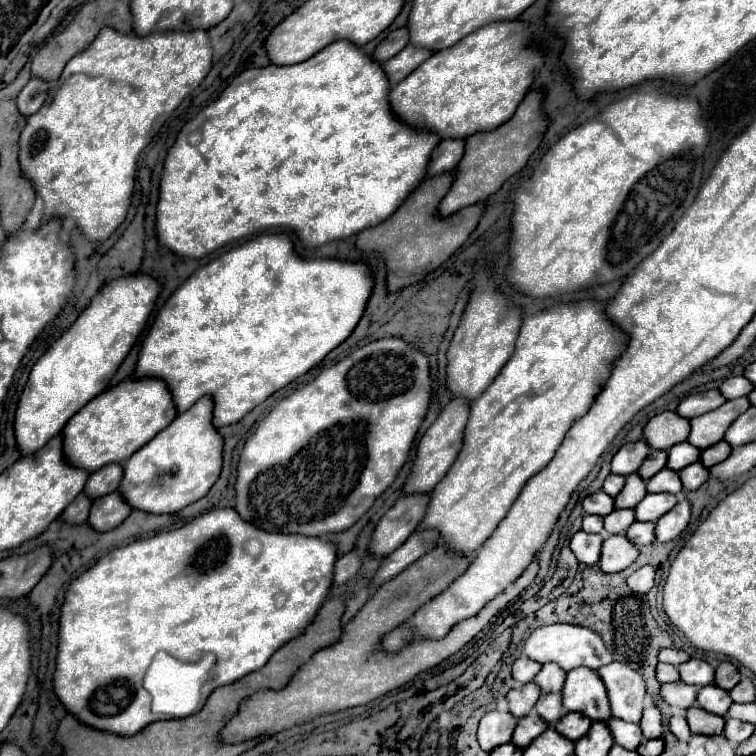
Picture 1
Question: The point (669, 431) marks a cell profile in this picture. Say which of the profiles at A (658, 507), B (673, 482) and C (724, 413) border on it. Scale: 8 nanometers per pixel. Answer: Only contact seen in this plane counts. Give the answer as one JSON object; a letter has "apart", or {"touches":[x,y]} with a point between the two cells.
{"A":"apart","B":"apart","C":{"touches":[690,430]}}

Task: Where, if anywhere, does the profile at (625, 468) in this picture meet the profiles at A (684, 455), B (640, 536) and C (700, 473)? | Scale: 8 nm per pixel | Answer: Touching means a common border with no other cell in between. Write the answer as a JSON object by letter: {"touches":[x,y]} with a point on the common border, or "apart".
{"A":"apart","B":"apart","C":"apart"}

